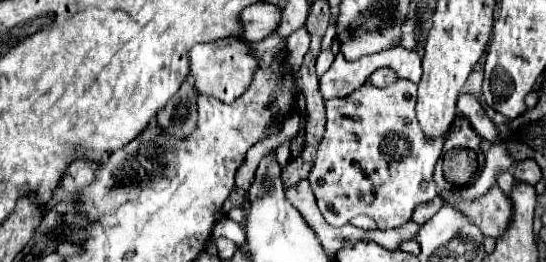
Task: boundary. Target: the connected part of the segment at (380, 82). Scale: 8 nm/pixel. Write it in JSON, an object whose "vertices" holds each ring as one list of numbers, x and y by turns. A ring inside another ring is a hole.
{"vertices":[[377,69,373,75,369,75,367,79,367,85,373,85,373,87,385,87,389,83,397,81,397,75,391,71,391,69]]}

